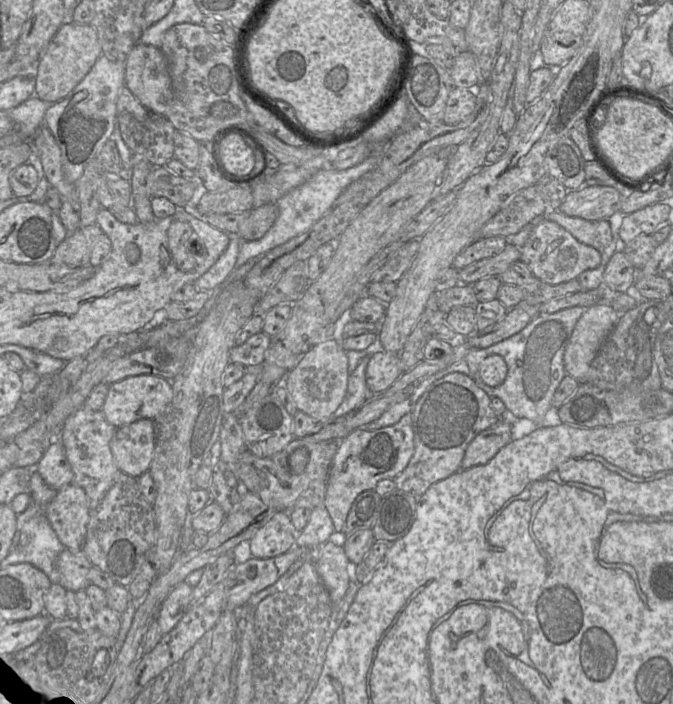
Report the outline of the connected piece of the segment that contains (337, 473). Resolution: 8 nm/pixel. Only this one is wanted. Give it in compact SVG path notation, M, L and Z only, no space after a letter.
M412 413L405 414L396 424L375 430L357 428L351 431L339 443L339 448L333 458L324 505L327 508L337 532L344 532L346 519L353 501L361 492L375 489L377 483L385 478L395 478L409 463L414 453L414 432Z

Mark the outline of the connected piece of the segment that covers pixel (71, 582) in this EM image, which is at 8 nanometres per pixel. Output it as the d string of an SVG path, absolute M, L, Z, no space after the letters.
M65 548L56 559L56 567L60 574L59 584L74 592L86 590L90 584L88 573L92 566L82 551Z

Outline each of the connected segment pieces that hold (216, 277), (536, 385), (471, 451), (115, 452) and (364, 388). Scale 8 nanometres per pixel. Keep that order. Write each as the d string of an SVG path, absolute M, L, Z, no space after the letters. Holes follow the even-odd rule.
M228 233L229 244L211 268L195 281L198 290L219 287L233 271L243 240L238 233Z
M573 306L554 313L539 312L521 331L487 348L472 348L465 360L470 373L480 388L490 397L500 398L507 410L516 417L527 418L535 423L543 421L552 408L552 398L560 382L566 376L564 352L572 331L587 307ZM492 354L503 356L508 365L504 382L496 387L487 385L479 374L486 357Z
M504 420L480 432L467 446L461 469L488 463L511 441L511 426Z
M140 419L116 429L110 448L117 467L140 477L150 469L156 444L156 426L152 419Z
M370 355L362 358L356 369L350 374L346 396L340 406L330 416L331 418L345 416L372 397L373 393L369 389L366 381L366 369L369 360Z

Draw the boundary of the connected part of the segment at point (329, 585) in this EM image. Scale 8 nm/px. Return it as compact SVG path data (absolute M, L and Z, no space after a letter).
M327 541L320 546L318 573L334 604L344 597L351 581L348 573L348 563L343 546Z

